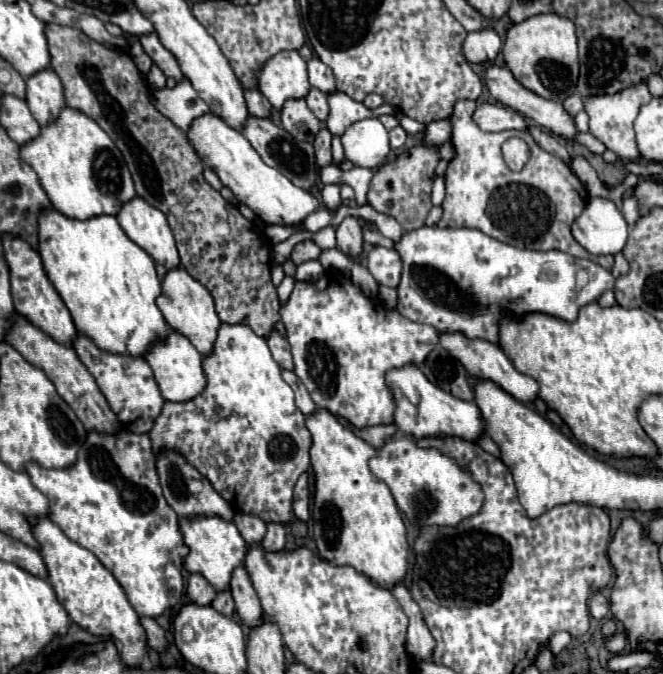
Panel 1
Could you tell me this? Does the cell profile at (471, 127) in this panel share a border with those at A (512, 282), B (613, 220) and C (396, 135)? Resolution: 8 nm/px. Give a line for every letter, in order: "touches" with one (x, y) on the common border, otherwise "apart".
A: touches (525, 248)
B: touches (578, 242)
C: apart

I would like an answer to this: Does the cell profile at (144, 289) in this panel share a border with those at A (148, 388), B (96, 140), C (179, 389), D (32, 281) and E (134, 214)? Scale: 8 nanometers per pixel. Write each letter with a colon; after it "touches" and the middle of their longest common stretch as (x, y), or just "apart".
A: touches (107, 350)
B: touches (79, 218)
C: touches (156, 339)
D: touches (56, 291)
E: touches (132, 240)

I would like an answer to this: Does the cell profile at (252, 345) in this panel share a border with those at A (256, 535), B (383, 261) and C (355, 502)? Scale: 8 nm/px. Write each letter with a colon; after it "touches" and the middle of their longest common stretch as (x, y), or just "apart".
A: touches (252, 514)
B: apart
C: touches (311, 442)

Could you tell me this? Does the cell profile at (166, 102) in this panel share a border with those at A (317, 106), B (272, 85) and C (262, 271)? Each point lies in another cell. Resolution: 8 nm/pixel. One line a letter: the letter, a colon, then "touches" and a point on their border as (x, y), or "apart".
A: apart
B: apart
C: touches (166, 116)

